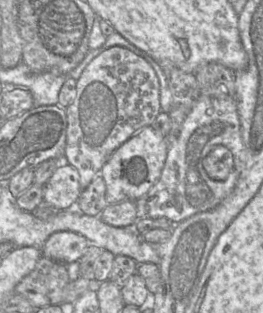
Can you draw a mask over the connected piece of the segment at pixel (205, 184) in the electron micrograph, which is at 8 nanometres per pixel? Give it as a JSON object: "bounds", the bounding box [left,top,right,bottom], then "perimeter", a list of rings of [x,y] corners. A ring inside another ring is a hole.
{"bounds":[135,94,244,223],"perimeter":[[[200,94],[177,139],[169,145],[159,180],[146,195],[135,201],[138,219],[167,218],[180,223],[197,213],[216,208],[232,193],[244,168],[244,145],[235,97],[216,98]],[[219,145],[227,147],[234,156],[234,169],[224,181],[212,180],[203,167],[204,158]]]}

